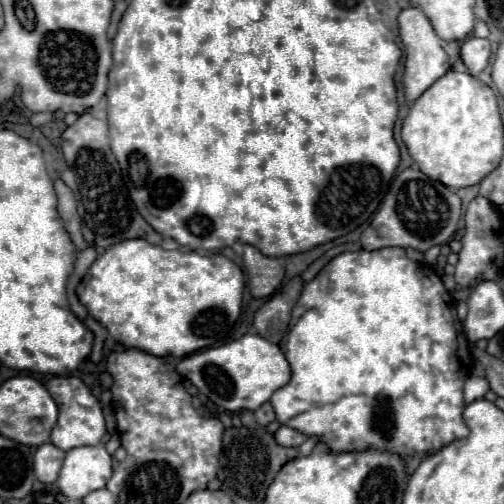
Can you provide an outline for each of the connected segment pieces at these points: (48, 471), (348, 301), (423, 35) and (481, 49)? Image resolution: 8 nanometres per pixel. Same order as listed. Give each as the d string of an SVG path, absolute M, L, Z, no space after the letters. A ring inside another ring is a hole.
M41 444L33 456L33 470L39 482L53 484L61 470L61 460L65 458L65 452L61 452L53 444Z
M381 248L377 252L343 252L339 256L335 256L311 282L307 282L303 286L303 292L293 308L293 316L291 316L291 324L289 324L289 336L287 336L287 346L285 346L285 358L289 360L291 366L291 380L287 386L279 388L273 396L271 396L271 404L273 410L277 414L277 420L283 426L295 428L303 434L309 436L321 436L323 442L327 442L331 446L333 452L343 452L343 450L365 450L367 446L379 448L379 450L389 450L389 452L399 452L403 458L413 456L415 452L435 452L439 448L443 448L445 444L457 440L457 438L465 438L469 436L469 428L463 422L463 382L465 382L465 374L467 374L467 358L463 362L461 350L465 348L467 352L467 342L465 338L461 338L461 324L455 320L453 314L453 300L449 296L449 292L445 292L445 288L439 282L439 274L419 262L413 262L405 256L403 248ZM435 308L445 308L451 310L451 326L455 330L455 336L451 336L451 328L449 324L445 324L443 320L429 320Z
M405 8L399 14L399 36L405 46L407 58L405 58L405 98L409 104L413 104L435 80L439 80L451 66L449 58L443 50L443 40L435 34L433 26L429 24L429 18L421 12L421 8Z
M467 38L461 46L461 60L467 66L469 74L473 76L481 74L487 68L489 56L491 56L491 44L487 38Z

